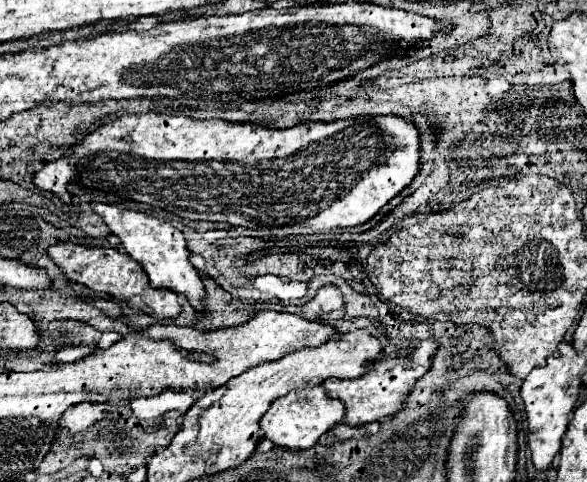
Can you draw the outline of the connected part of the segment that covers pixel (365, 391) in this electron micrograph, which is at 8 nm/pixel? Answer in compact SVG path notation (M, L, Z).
M426 339L418 341L408 351L390 351L378 355L378 359L366 365L366 375L358 379L326 379L322 385L332 399L340 399L346 405L346 423L352 427L362 427L372 421L380 421L388 415L396 415L406 407L406 397L414 383L432 369L432 355L440 347L438 341Z

